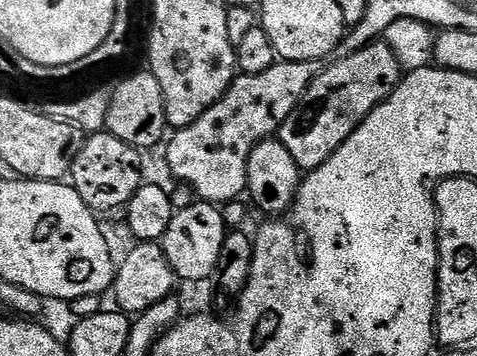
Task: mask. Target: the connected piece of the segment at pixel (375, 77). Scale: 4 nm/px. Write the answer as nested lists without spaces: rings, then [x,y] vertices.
[[[373,41],[352,55],[337,58],[333,67],[317,74],[303,99],[280,126],[278,138],[290,149],[301,172],[316,171],[354,133],[354,129],[383,99],[389,99],[402,78],[398,57],[383,41]]]

